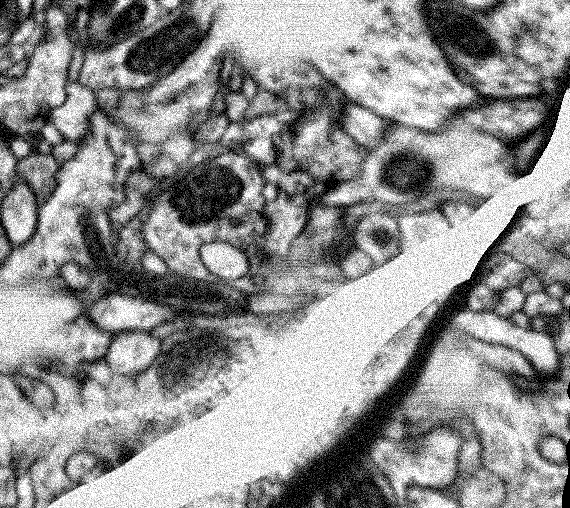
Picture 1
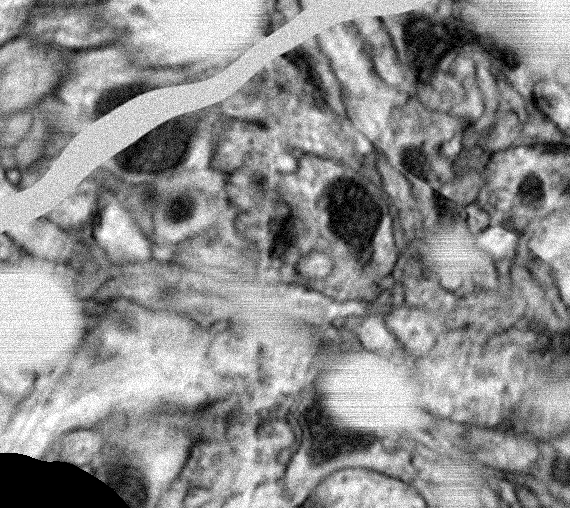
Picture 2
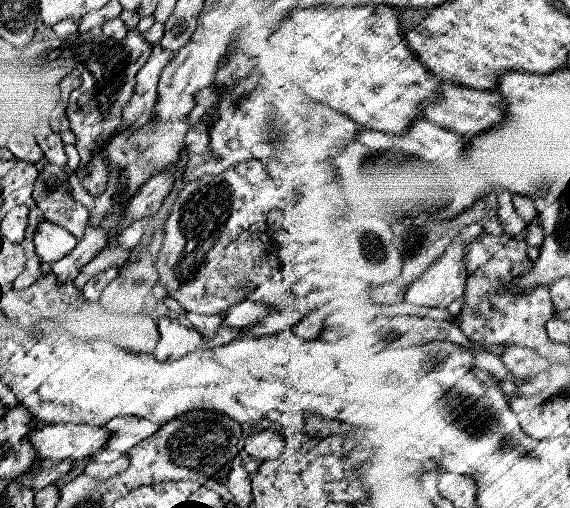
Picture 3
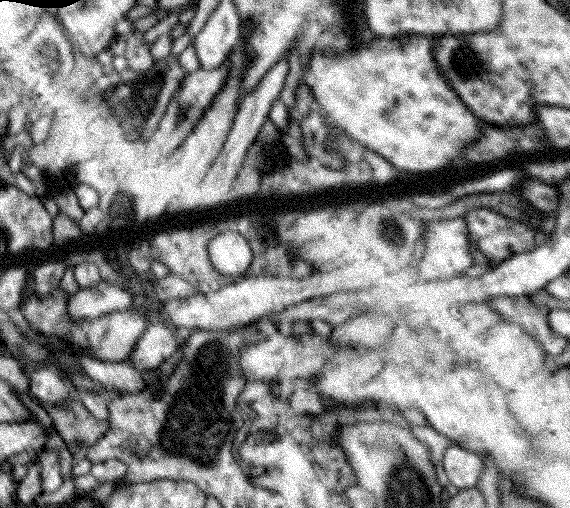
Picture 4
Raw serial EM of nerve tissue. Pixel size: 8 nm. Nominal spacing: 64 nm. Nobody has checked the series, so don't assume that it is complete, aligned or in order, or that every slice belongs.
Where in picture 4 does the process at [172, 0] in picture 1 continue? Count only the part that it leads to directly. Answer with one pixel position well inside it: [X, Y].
[188, 60]

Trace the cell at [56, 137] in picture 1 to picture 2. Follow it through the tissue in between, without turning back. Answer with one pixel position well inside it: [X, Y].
[452, 148]

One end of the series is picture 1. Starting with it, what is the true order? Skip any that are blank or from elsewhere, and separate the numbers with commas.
1, 4, 2, 3

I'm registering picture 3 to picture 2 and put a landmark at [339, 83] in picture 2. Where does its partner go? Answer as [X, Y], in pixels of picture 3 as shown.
[190, 112]

